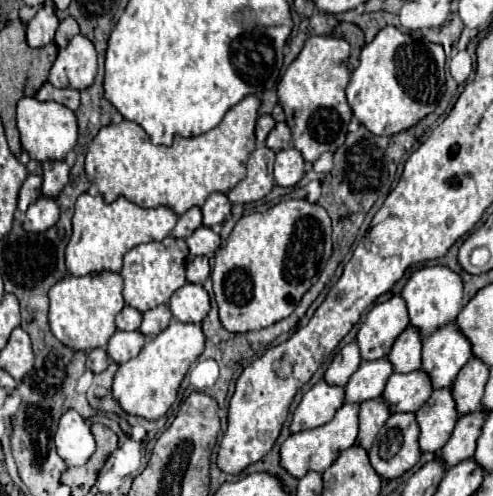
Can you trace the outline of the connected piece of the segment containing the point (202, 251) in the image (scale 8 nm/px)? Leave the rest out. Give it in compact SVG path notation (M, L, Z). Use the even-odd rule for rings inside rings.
M199 227L191 237L187 237L187 247L191 257L209 255L219 247L219 235L211 227Z

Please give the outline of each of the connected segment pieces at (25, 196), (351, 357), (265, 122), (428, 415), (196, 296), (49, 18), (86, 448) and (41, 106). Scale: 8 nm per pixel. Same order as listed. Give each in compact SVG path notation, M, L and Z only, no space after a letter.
M29 175L19 191L19 211L25 213L31 203L35 203L41 197L41 177Z
M351 341L349 345L345 345L333 359L333 363L329 365L327 373L325 373L325 381L329 385L339 385L345 387L349 377L359 369L361 365L361 353L359 353L359 345L357 341Z
M261 115L257 119L257 129L255 129L255 133L257 133L257 145L265 145L265 139L267 139L267 135L269 135L269 131L273 127L275 127L275 121L273 121L271 115Z
M435 389L427 403L417 411L417 423L421 429L419 447L421 451L439 453L449 441L453 427L457 423L457 407L451 395L451 389Z
M185 283L183 289L177 289L169 301L169 309L173 317L177 317L183 323L195 323L201 325L205 315L211 309L209 293L203 289L203 285Z
M45 3L37 11L37 15L27 23L27 45L37 49L53 43L57 25L59 25L59 19L55 15L55 7L51 3Z
M73 409L63 413L55 433L55 445L61 459L71 465L83 465L95 453L95 437L87 421Z
M23 97L17 103L17 129L21 135L21 145L31 159L43 161L61 161L77 143L77 119L71 109L65 105L45 101L39 103L35 97Z

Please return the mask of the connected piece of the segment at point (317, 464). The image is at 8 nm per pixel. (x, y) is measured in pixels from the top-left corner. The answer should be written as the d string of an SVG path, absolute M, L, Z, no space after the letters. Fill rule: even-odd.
M345 403L329 423L289 435L287 441L281 445L281 465L297 479L301 479L307 471L323 473L339 457L341 451L357 443L357 433L359 433L357 415L359 415L359 403Z

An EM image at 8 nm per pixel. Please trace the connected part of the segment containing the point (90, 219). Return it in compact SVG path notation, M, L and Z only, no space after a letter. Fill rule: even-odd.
M83 193L77 203L75 203L75 213L73 213L73 235L65 251L65 261L67 269L71 275L81 277L87 273L97 273L97 271L121 271L123 265L123 255L133 249L135 245L149 243L149 241L161 241L165 239L171 229L177 223L177 213L171 207L155 207L155 209L145 209L139 207L125 197L117 197L113 203L105 203L103 197Z

